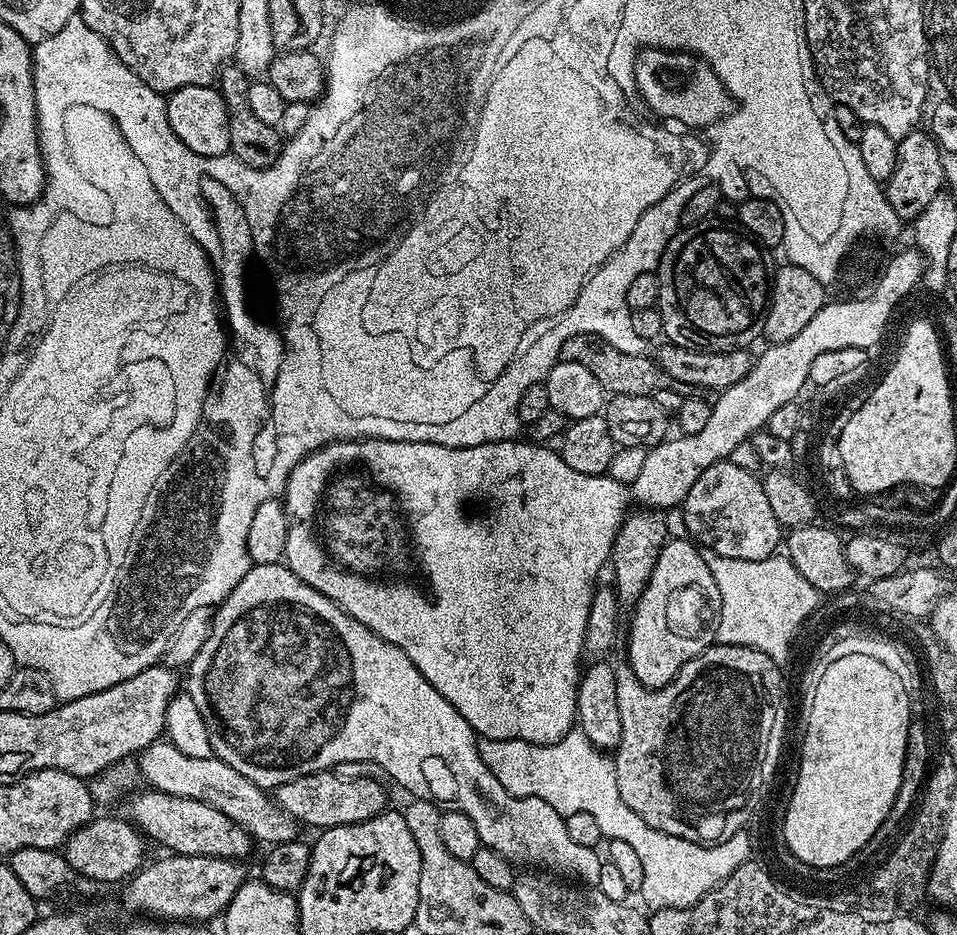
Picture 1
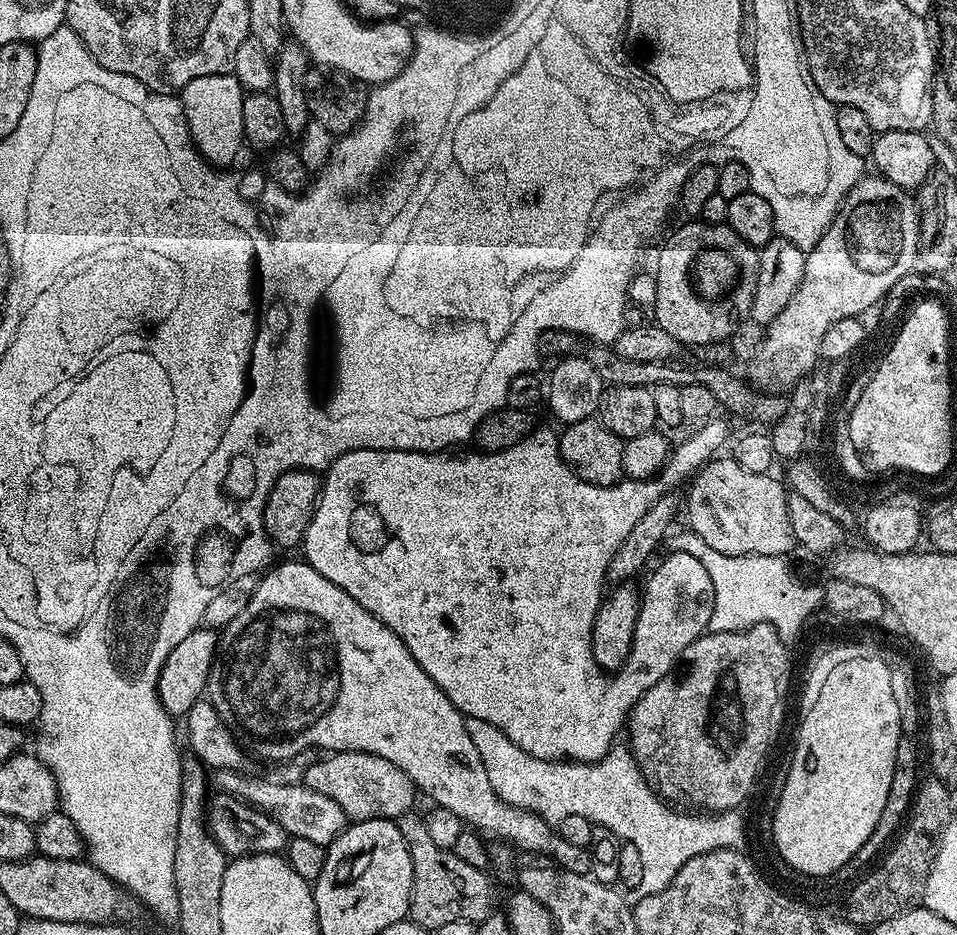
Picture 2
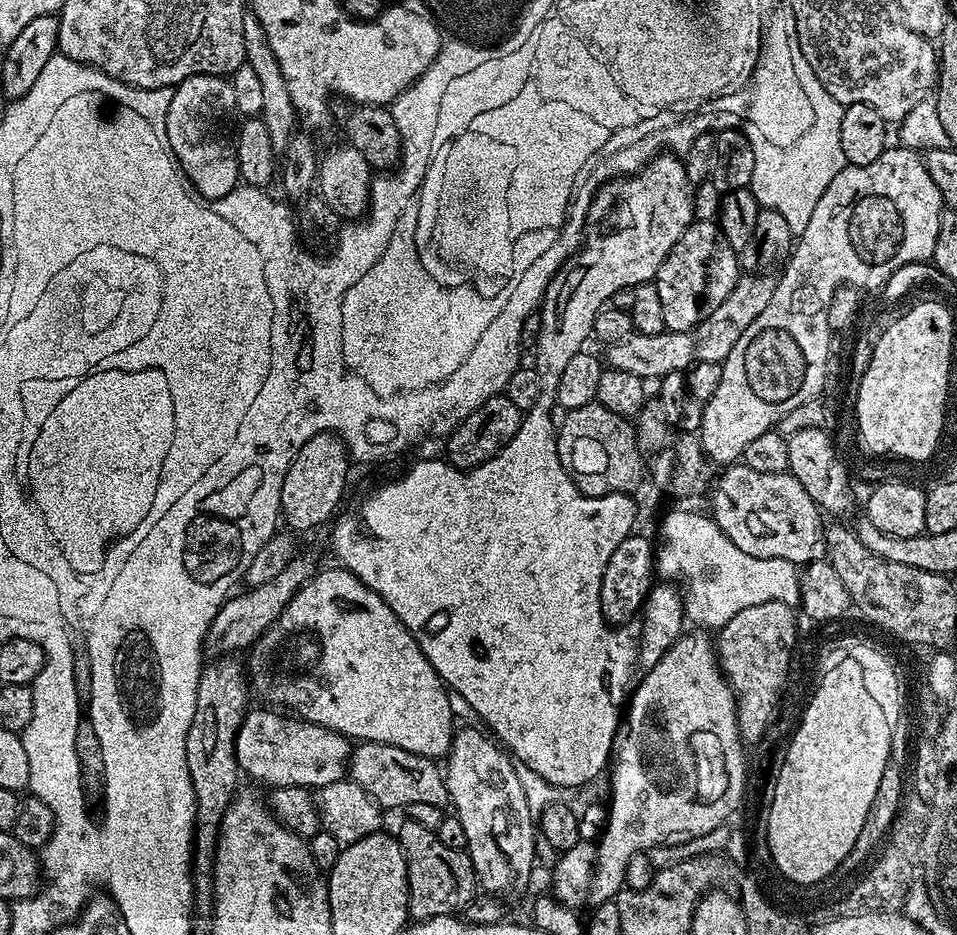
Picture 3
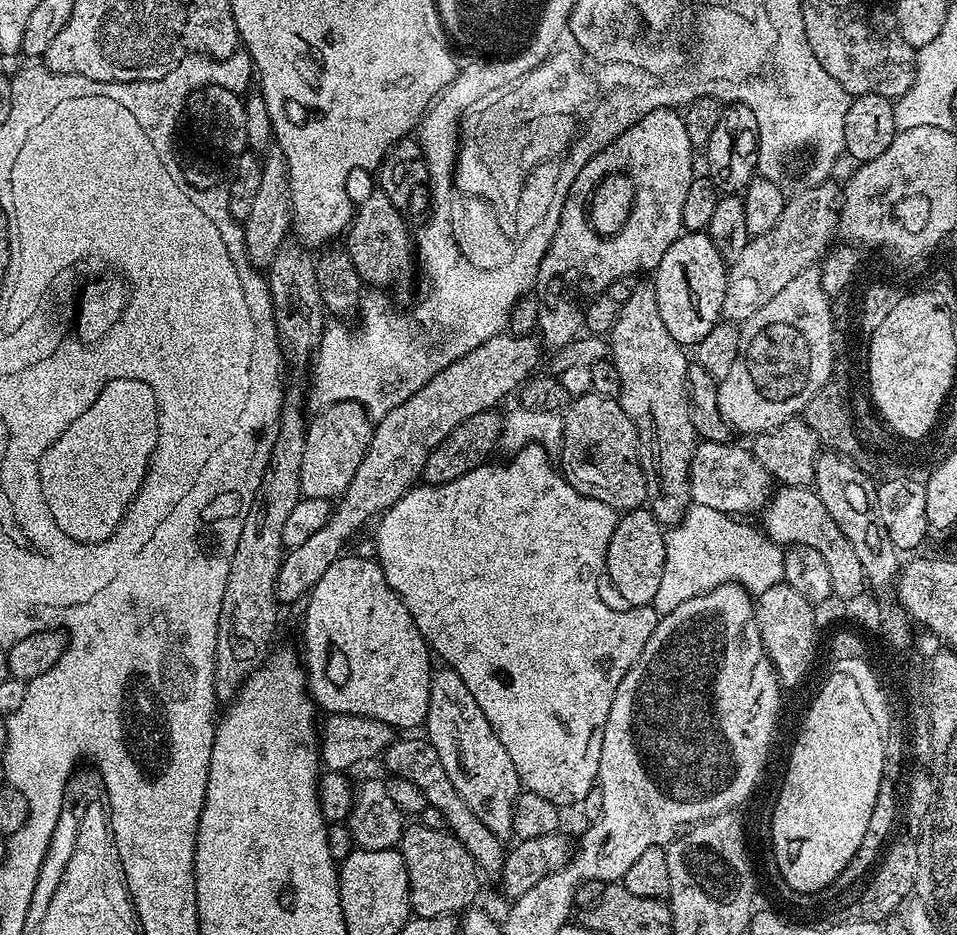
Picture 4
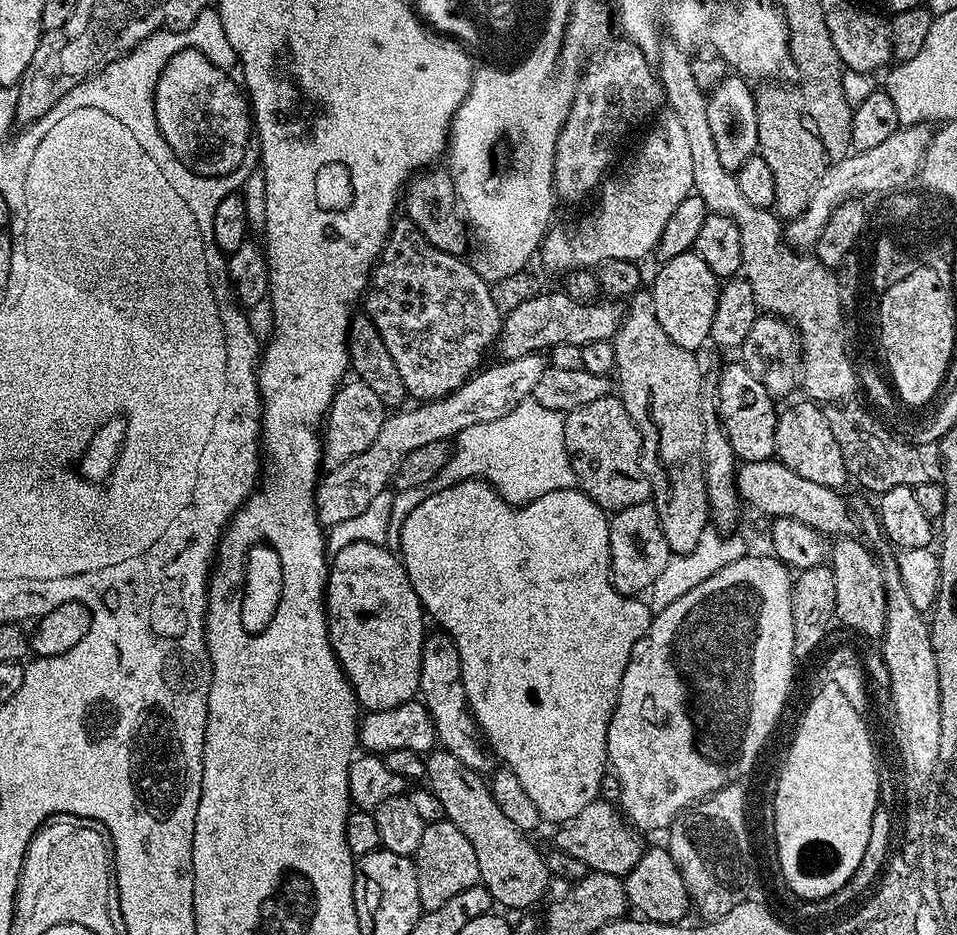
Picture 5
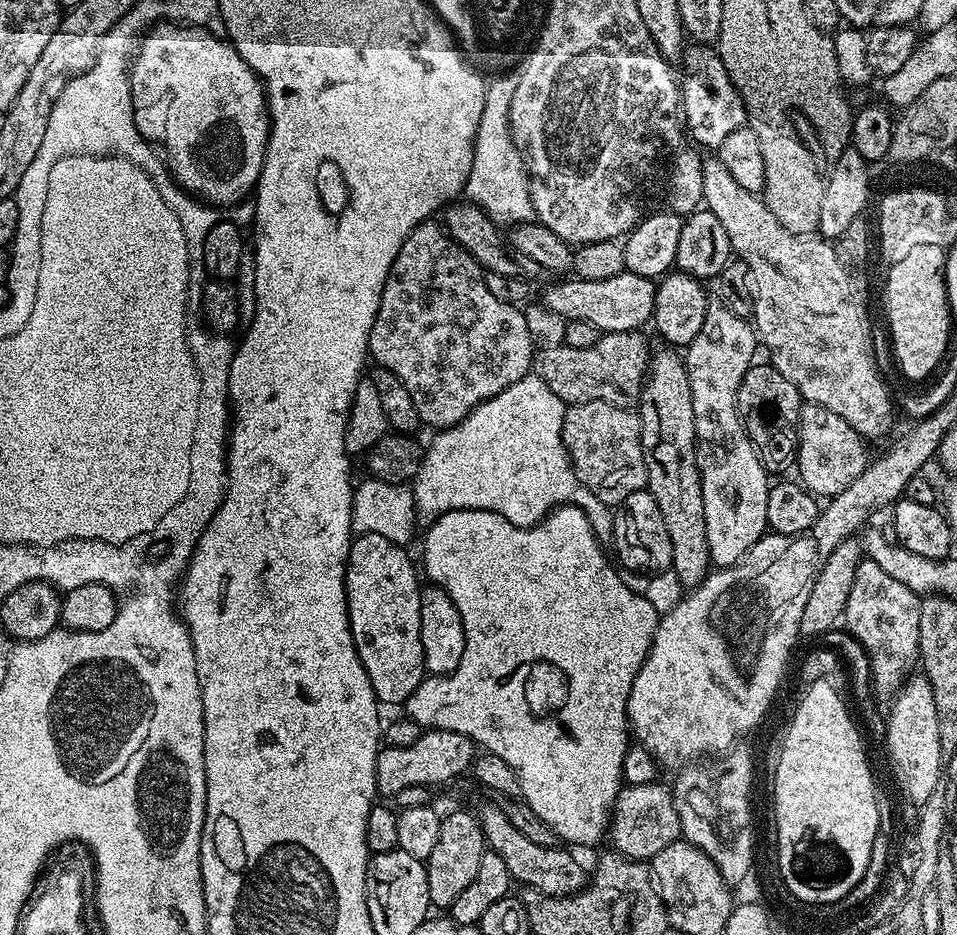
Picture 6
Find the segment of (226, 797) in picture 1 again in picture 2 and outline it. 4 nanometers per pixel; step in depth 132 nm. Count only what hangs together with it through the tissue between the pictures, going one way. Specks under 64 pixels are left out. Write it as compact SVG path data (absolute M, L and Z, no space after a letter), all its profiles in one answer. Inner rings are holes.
M217 771L214 780L220 783L221 793L236 796L245 804L266 813L276 821L289 837L306 838L310 842L318 842L325 846L333 844L338 834L344 831L349 823L348 815L334 802L334 798L326 798L326 794L318 794L310 790L303 782L296 784L274 784L270 780L259 780L256 776L244 776L243 771Z

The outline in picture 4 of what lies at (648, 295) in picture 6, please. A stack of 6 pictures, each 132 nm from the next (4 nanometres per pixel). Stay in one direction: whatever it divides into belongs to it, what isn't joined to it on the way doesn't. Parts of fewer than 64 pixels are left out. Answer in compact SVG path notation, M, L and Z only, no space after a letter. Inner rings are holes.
M501 334L491 336L486 342L474 346L474 350L465 352L464 356L450 362L444 369L439 370L412 397L407 398L401 405L394 407L384 417L375 421L370 438L370 446L362 458L362 466L354 470L354 478L350 478L350 486L344 495L335 501L328 520L302 546L287 549L283 560L280 561L278 578L276 579L276 598L281 605L292 604L295 600L303 601L311 593L312 587L334 566L334 562L345 551L348 539L363 526L367 520L375 521L377 517L393 508L401 498L423 477L426 458L430 458L432 451L454 430L454 426L461 424L466 418L474 414L482 414L497 407L499 400L515 393L537 371L540 364L540 344L532 334Z

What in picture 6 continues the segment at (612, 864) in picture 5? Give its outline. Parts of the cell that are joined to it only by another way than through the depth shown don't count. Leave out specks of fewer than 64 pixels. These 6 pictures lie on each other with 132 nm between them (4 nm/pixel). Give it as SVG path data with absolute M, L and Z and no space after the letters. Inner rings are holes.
M663 782L634 786L629 784L621 787L616 795L616 805L612 808L610 821L610 840L617 853L623 859L650 862L666 846L681 839L678 810L675 808L673 789Z

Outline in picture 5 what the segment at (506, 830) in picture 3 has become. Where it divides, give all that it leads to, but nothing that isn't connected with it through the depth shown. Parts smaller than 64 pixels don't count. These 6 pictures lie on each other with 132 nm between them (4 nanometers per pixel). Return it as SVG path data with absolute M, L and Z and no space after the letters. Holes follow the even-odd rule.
M429 631L424 637L419 699L433 718L439 747L454 754L454 758L458 758L458 762L462 762L470 770L481 774L491 773L494 768L493 757L486 747L486 741L472 716L472 711L468 709L466 686L462 682L462 658L458 654L458 646L447 632L435 631Z

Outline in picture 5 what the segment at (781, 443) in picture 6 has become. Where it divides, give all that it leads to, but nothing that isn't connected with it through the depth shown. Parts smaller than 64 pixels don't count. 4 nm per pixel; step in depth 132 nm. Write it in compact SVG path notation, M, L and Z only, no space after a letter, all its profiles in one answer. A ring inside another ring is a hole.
M737 362L728 364L720 372L716 380L716 405L714 411L720 417L720 425L728 435L730 446L734 450L737 461L749 464L771 460L776 454L776 418L778 407L773 393L765 384L757 379L755 372L748 369L747 364Z

